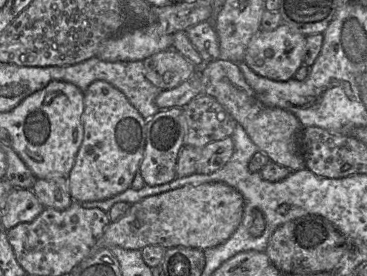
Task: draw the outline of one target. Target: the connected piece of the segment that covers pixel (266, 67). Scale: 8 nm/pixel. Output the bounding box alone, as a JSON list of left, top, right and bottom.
[244,23,306,81]

